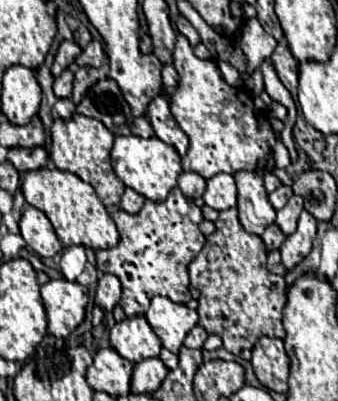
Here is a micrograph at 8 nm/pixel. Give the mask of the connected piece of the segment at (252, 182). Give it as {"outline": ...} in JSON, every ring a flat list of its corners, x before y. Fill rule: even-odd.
{"outline":[[258,172,234,174,238,186,238,218,246,232,262,236,264,230,274,224,276,212,268,202,262,176]]}

